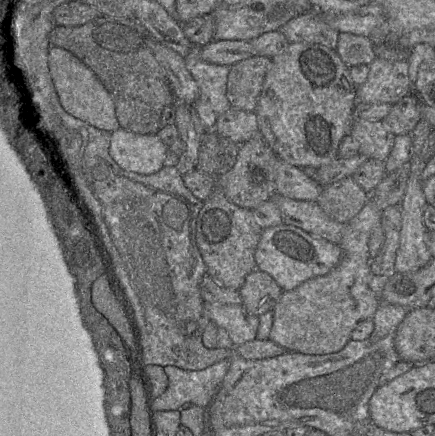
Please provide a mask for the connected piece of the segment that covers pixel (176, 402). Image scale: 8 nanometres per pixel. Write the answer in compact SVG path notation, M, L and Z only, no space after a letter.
M224 359L202 370L184 370L175 366L163 367L168 377L168 387L163 394L154 398L155 411L180 410L184 404L207 407L213 401L230 367L230 359Z

